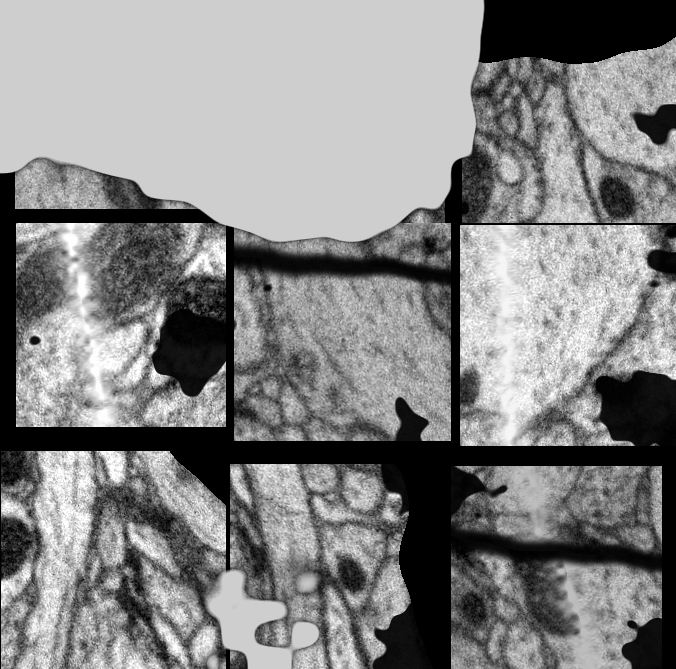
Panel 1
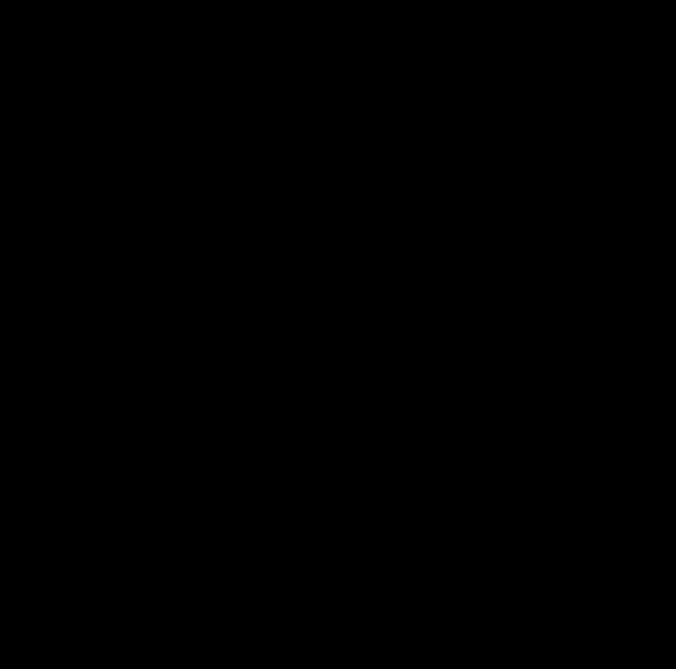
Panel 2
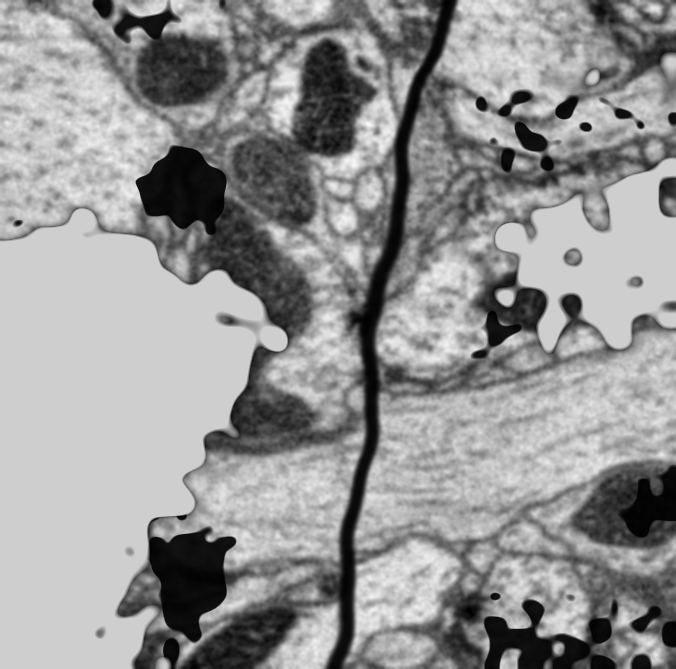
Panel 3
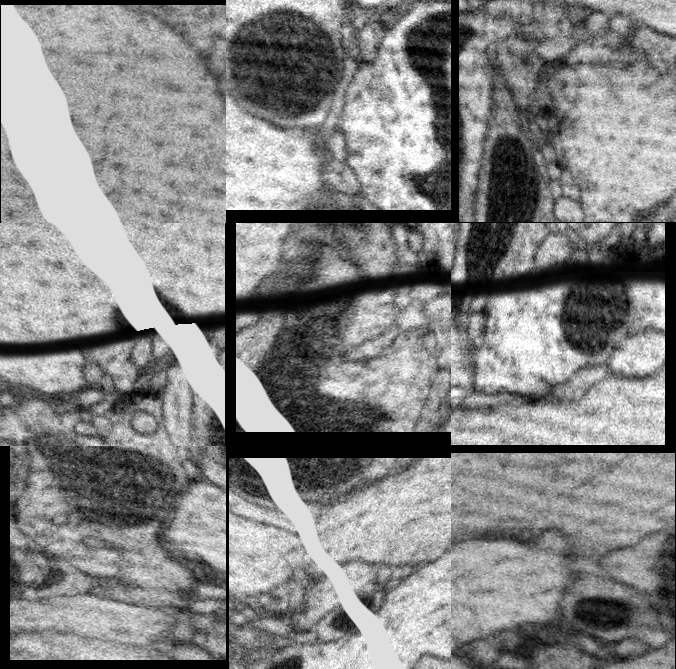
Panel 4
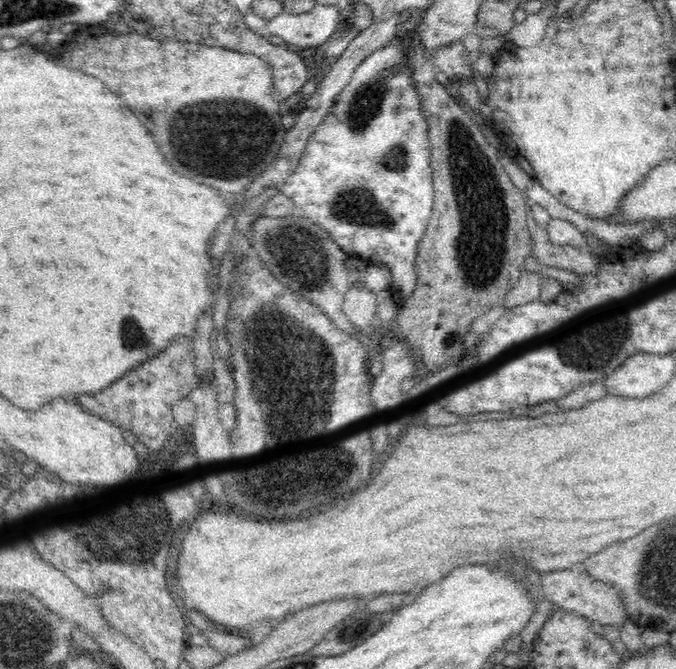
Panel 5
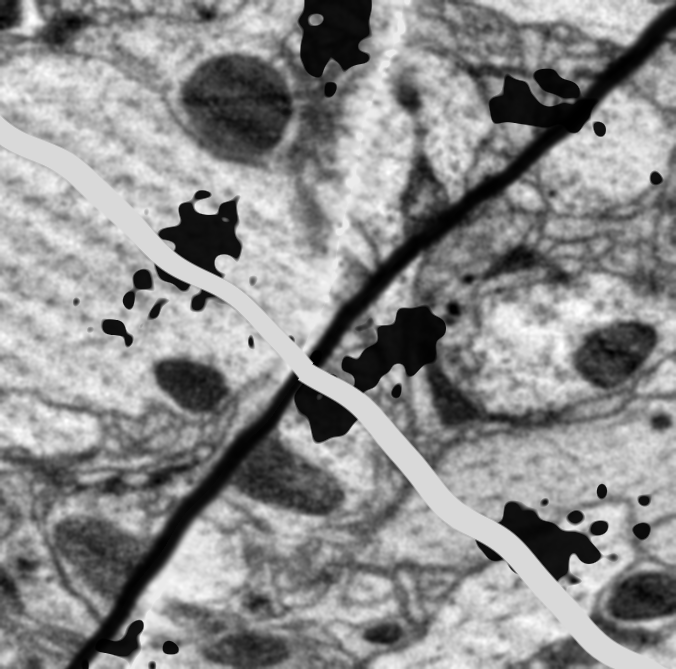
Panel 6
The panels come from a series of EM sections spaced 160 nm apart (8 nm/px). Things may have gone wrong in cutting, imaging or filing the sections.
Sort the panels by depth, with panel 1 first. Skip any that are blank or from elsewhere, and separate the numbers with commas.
1, 3, 5, 4, 6

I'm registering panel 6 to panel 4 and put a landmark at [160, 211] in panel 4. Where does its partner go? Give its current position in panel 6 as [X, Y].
[125, 257]

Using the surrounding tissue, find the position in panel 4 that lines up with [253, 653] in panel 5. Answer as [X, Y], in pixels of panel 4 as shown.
[269, 626]

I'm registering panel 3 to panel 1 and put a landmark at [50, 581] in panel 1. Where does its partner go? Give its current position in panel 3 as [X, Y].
[380, 52]

